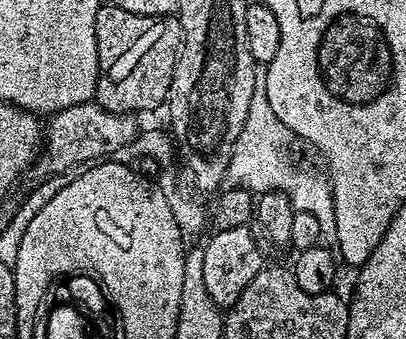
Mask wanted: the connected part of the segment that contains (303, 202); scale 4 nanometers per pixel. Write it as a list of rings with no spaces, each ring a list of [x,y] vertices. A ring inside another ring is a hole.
[[[254,66],[254,93],[251,97],[251,109],[247,113],[247,121],[239,133],[237,143],[233,146],[233,156],[229,162],[228,182],[234,187],[245,187],[258,196],[266,195],[269,191],[282,191],[289,196],[294,211],[311,213],[319,220],[322,236],[336,236],[335,231],[335,201],[333,188],[324,174],[316,175],[305,167],[296,167],[289,163],[285,156],[285,138],[291,133],[275,117],[271,110],[271,101],[267,101],[266,68]]]

